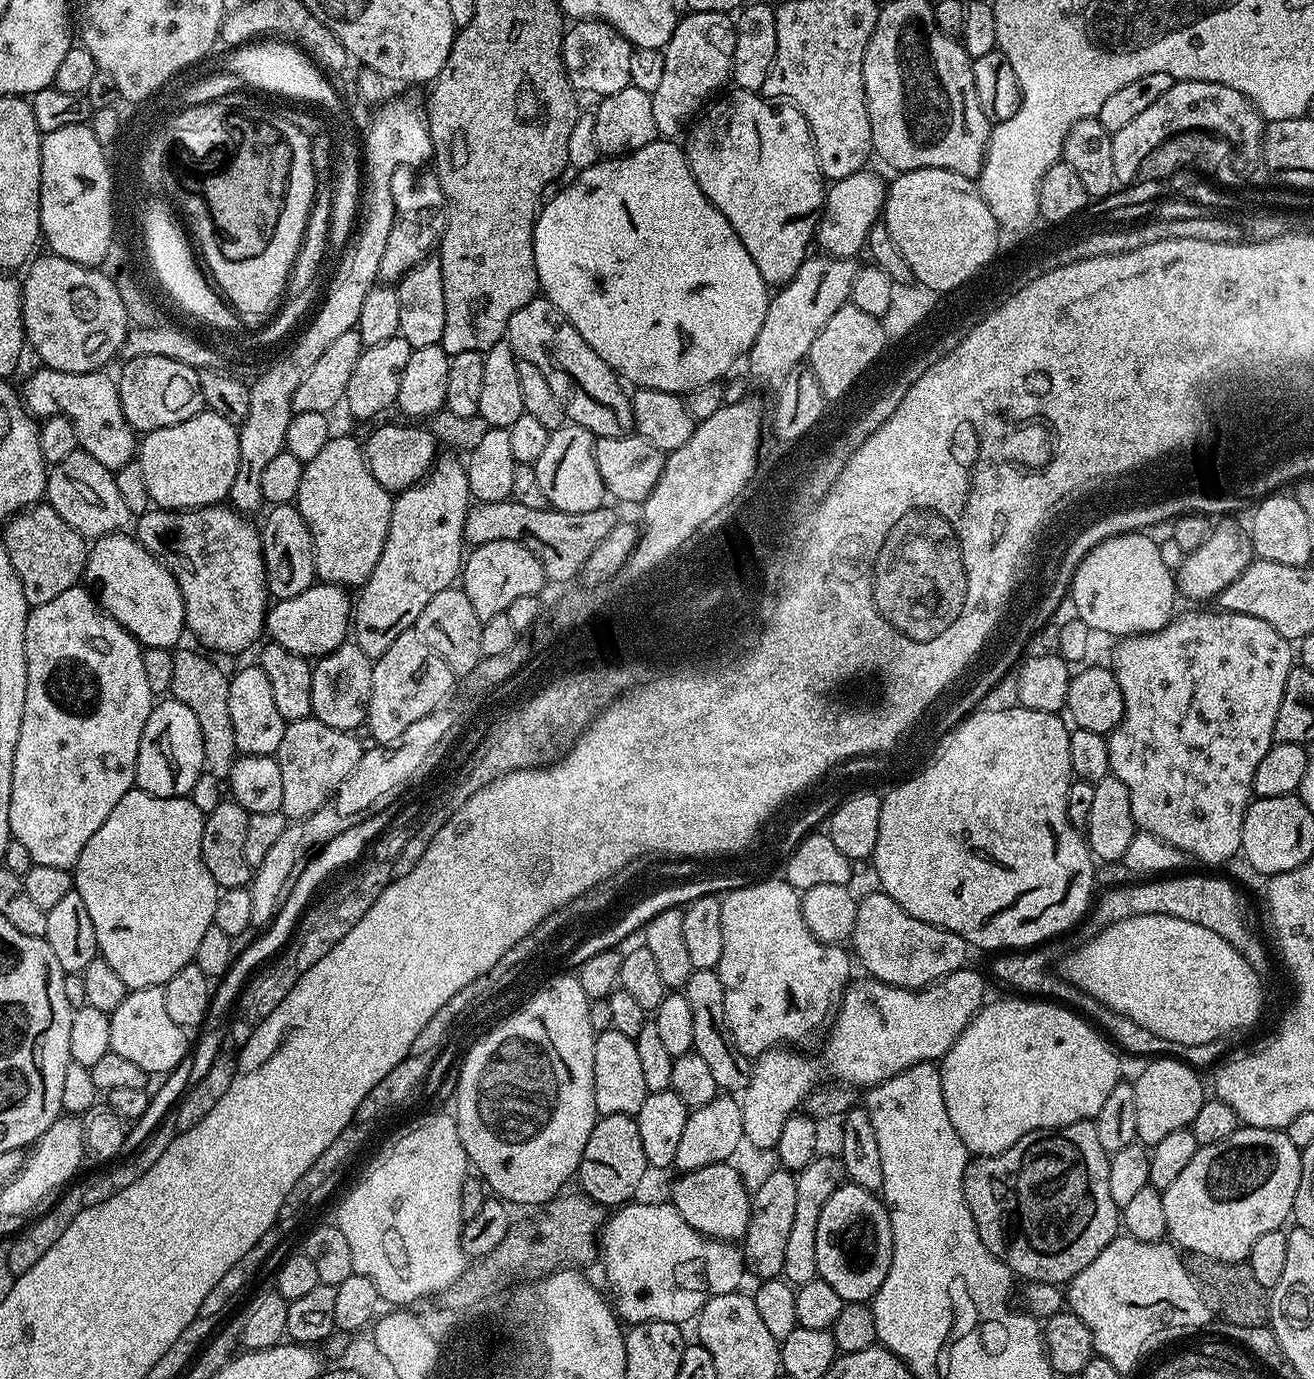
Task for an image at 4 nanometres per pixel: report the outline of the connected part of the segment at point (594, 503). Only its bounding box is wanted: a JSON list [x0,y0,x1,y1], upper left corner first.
[534,422,606,514]

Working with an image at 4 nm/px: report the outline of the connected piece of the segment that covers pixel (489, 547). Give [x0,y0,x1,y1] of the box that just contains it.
[462,540,546,621]

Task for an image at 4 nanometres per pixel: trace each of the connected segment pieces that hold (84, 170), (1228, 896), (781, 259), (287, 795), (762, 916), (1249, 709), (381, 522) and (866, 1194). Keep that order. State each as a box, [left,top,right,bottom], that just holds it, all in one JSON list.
[[40,124,114,268],[1086,874,1268,978],[682,90,826,286],[275,718,364,821],[714,878,853,1058],[1106,611,1294,864],[294,435,393,590],[815,1182,893,1303]]

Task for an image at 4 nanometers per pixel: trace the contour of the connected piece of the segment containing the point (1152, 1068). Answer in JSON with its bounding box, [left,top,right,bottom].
[1134,1058,1206,1146]

